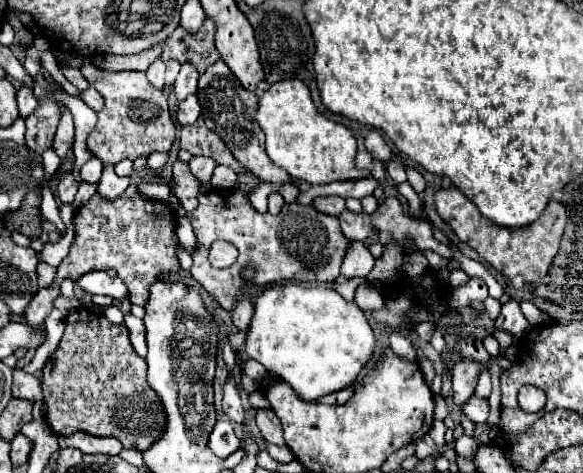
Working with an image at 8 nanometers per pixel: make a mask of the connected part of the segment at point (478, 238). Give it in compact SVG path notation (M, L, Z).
M441 188L435 194L435 206L439 216L453 228L453 232L459 236L459 240L467 242L473 250L477 250L477 254L487 260L497 272L501 272L507 278L515 278L515 276L523 276L525 282L539 282L557 250L559 250L559 240L563 236L565 224L567 224L567 212L565 206L557 200L549 200L549 204L545 206L545 210L541 212L541 218L537 218L537 222L523 226L523 228L505 228L505 226L497 226L491 220L487 220L477 206L465 198L461 194L461 190L457 188Z

